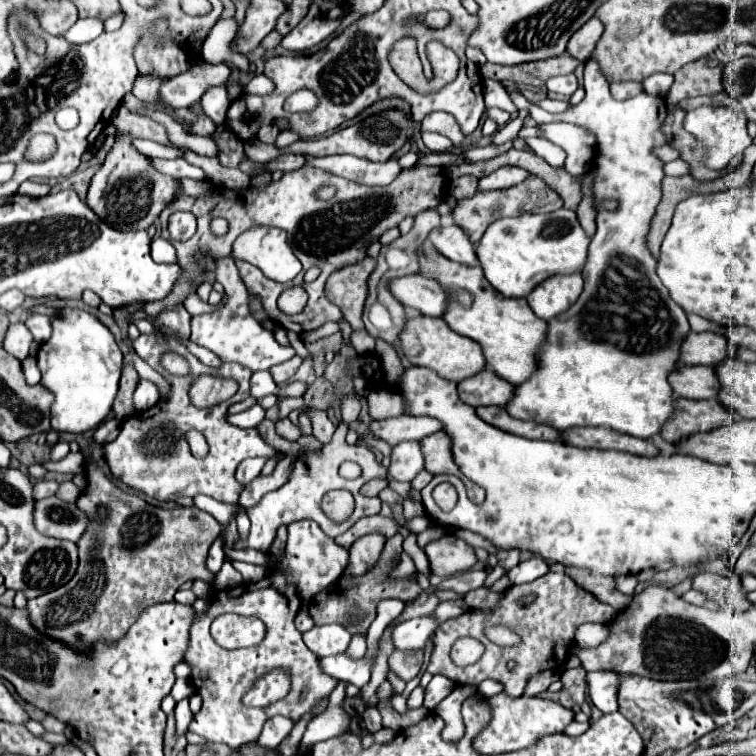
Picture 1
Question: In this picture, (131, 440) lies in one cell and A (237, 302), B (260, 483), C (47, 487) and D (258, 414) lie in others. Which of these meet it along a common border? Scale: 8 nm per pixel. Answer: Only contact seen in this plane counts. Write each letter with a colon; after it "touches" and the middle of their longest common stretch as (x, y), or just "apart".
A: touches (239, 364)
B: touches (240, 493)
C: apart
D: touches (238, 426)

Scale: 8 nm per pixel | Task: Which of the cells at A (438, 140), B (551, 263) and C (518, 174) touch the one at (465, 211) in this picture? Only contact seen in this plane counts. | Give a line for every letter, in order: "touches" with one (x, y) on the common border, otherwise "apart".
A: apart
B: touches (515, 216)
C: touches (504, 188)

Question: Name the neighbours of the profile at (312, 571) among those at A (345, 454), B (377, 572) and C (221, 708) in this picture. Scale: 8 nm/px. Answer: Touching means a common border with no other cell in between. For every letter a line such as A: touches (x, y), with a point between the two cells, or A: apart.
A: touches (317, 523)
B: touches (322, 589)
C: touches (289, 583)

